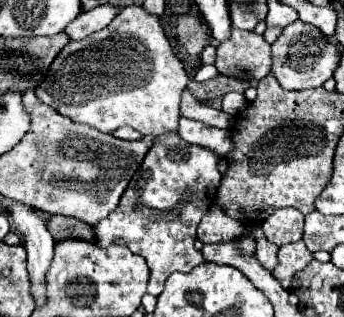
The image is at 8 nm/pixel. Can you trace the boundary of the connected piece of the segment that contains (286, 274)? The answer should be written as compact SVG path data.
M303 241L287 243L279 247L279 267L277 279L281 283L289 283L297 271L301 271L309 261L313 261L313 253L305 247Z

